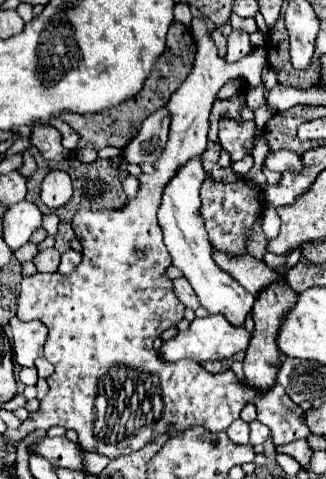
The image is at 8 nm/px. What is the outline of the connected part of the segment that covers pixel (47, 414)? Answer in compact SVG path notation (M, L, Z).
M200 18L192 20L192 32L196 36L196 60L192 74L184 80L180 90L172 94L170 102L166 104L170 112L170 136L164 148L162 158L154 164L154 174L142 174L140 190L136 200L130 200L128 206L122 210L80 210L72 220L72 228L76 238L82 242L82 264L72 274L62 275L55 273L35 273L28 276L20 284L20 298L18 298L18 316L22 320L42 320L48 328L48 338L44 344L44 358L54 364L54 374L48 378L50 392L42 400L38 412L32 412L24 422L22 430L28 434L38 426L38 418L50 418L42 422L46 428L50 426L64 426L78 432L78 442L88 452L98 452L110 458L130 454L152 442L160 434L174 436L180 430L192 426L204 426L210 432L224 432L228 426L240 418L240 410L244 404L254 402L258 408L258 418L272 430L274 442L288 444L298 438L306 438L310 434L304 418L306 412L294 404L280 384L272 386L266 392L254 392L246 382L240 382L232 370L210 374L198 362L183 359L176 362L164 362L152 348L154 340L168 328L176 326L184 318L184 306L172 292L172 282L164 276L164 270L170 266L168 250L162 242L156 210L160 206L160 196L172 174L182 166L188 158L202 154L208 142L210 130L210 110L216 100L220 88L236 78L248 80L252 86L262 84L262 70L268 66L266 48L254 48L246 58L242 58L242 66L224 62L216 54L216 46L210 40L206 22Z

